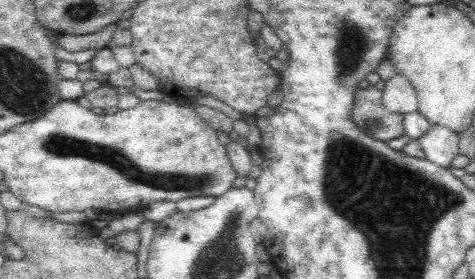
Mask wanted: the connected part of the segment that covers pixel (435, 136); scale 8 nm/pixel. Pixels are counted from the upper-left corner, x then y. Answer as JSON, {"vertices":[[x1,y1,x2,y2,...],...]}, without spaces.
{"vertices":[[431,125,430,130,427,130,427,133,422,135,417,141,420,143,422,150,424,150,425,159,440,168,450,170,453,159,459,155,459,135,454,133,453,130,438,125]]}

